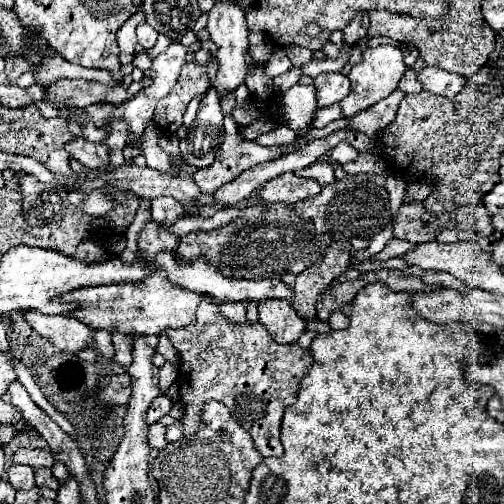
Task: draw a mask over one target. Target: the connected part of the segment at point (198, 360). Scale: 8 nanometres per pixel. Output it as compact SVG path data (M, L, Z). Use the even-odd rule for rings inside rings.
M204 299L200 301L196 309L196 323L180 329L168 329L164 331L168 339L172 341L174 349L180 355L180 373L178 373L178 385L180 385L180 399L186 409L184 417L184 437L192 437L200 429L200 415L206 401L222 401L236 423L240 423L246 431L250 431L256 449L262 457L280 457L284 453L284 447L280 443L280 421L284 415L286 405L294 403L300 381L308 373L308 367L312 365L312 351L302 349L300 345L278 345L268 331L264 331L262 323L232 323L228 321L216 303Z

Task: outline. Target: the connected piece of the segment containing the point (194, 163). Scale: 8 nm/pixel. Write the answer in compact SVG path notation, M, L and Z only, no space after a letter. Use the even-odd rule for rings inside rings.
M212 87L202 95L196 119L188 129L188 135L180 139L180 151L190 167L208 167L224 141L222 127L224 113L220 109L220 99Z

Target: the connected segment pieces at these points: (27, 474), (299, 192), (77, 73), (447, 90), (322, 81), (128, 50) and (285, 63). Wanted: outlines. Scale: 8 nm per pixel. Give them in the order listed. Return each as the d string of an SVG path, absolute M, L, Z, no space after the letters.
M12 465L8 469L8 483L16 489L16 491L28 491L32 487L36 487L34 481L34 469L28 465Z
M284 173L284 175L268 181L266 185L262 185L258 189L258 195L270 203L292 205L300 199L320 193L320 189L322 187L318 185L316 179L302 179L302 177L296 177L294 173Z
M55 53L42 61L42 65L38 65L33 73L37 83L46 87L60 79L92 79L92 81L100 81L104 85L120 85L112 79L110 71L96 71L96 69L86 69L80 65L72 65L66 59L62 59L60 54Z
M424 67L422 71L418 71L418 81L424 85L426 91L432 91L434 95L442 95L442 97L454 97L462 85L464 85L464 77L444 71L440 67Z
M322 73L314 79L318 105L332 105L344 99L350 91L350 81L342 73Z
M134 13L122 27L120 27L120 39L118 39L118 45L120 45L120 63L126 65L126 63L132 63L134 59L134 45L136 45L136 25L138 23L144 23L144 13Z
M284 49L274 51L272 57L270 57L270 61L266 63L266 73L268 73L270 77L282 75L282 73L286 73L286 71L290 71L290 69L292 69L292 61L286 57Z

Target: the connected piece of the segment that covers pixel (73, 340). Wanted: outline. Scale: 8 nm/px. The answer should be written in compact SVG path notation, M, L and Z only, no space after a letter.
M24 311L28 325L52 345L66 353L76 353L92 345L92 331L88 325L70 315L42 315L38 311Z

